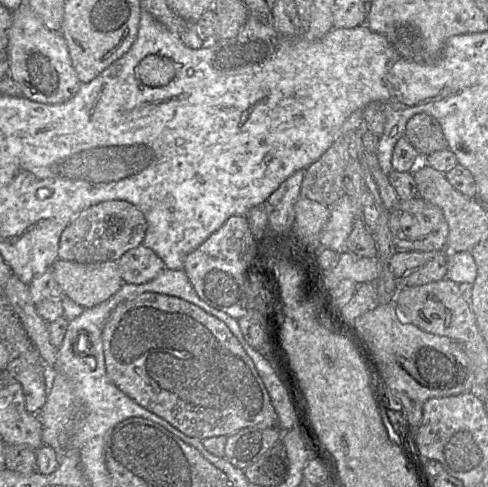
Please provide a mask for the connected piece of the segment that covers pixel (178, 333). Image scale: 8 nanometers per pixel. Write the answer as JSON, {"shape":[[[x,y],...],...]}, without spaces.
{"shape":[[[144,293],[120,303],[102,330],[106,374],[123,394],[184,435],[204,440],[229,436],[244,428],[278,426],[270,396],[248,355],[229,328],[181,298]]]}

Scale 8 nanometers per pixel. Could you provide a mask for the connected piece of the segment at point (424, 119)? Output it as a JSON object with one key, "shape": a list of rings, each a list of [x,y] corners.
{"shape":[[[427,113],[415,114],[408,120],[404,136],[418,151],[420,160],[448,148],[440,124]]]}

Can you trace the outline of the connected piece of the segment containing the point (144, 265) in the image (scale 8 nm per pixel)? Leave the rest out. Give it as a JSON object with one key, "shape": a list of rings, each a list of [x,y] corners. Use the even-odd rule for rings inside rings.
{"shape":[[[143,245],[127,251],[117,263],[123,284],[145,284],[165,269],[155,252]]]}

